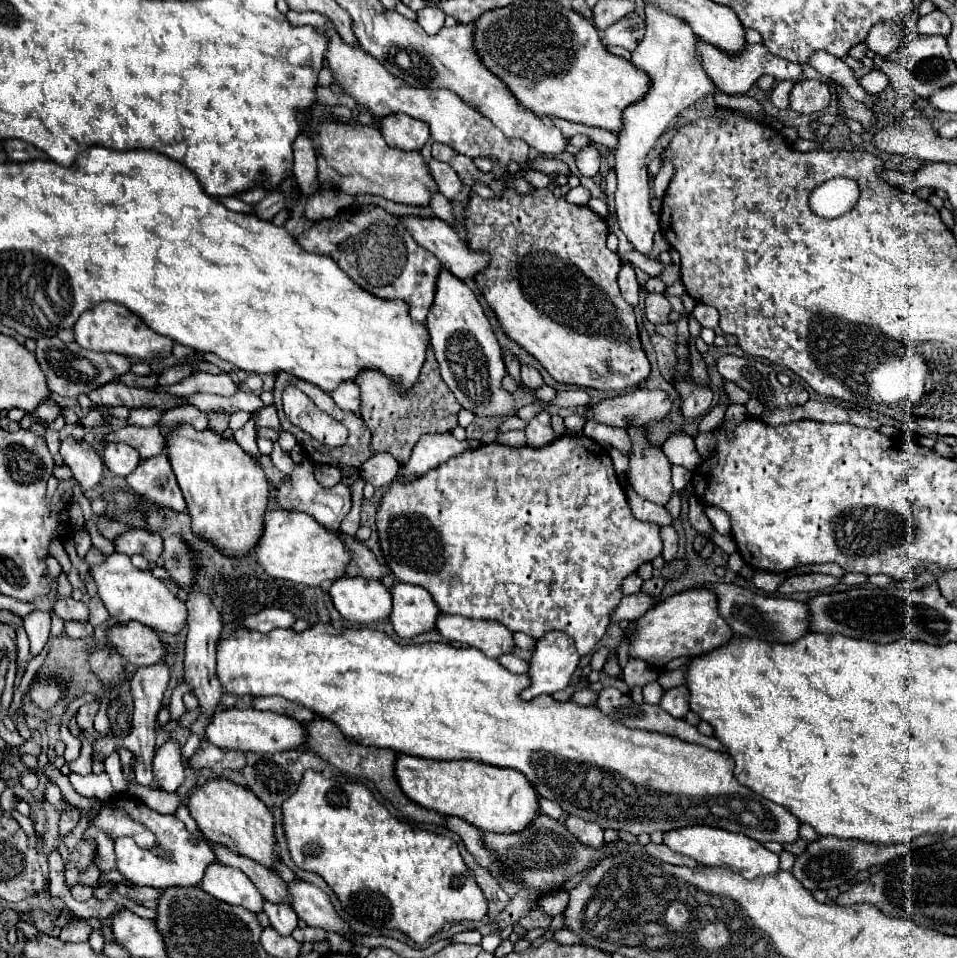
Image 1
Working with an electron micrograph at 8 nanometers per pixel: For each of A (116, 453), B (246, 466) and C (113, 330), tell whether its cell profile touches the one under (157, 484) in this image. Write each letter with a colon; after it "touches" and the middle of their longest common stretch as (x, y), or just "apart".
A: touches (135, 468)
B: touches (176, 480)
C: apart

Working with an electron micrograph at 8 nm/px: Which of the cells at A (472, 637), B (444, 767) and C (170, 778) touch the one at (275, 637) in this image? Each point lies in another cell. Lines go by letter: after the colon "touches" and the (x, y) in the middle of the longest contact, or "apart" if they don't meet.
A: touches (482, 652)
B: touches (478, 761)
C: apart

